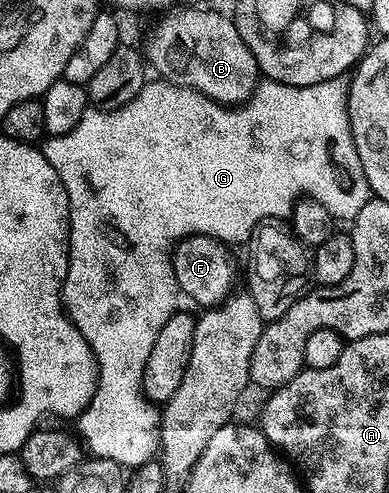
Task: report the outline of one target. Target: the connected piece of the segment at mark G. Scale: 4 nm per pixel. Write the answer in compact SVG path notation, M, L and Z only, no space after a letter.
M344 77L330 79L327 85L314 83L310 87L294 87L264 79L257 85L255 93L239 107L225 107L219 101L203 97L197 89L185 89L163 79L156 79L153 85L152 82L145 84L144 89L138 91L138 95L134 95L134 99L130 99L130 103L126 103L121 109L89 107L82 119L78 119L78 127L74 127L74 131L66 131L66 135L57 137L49 136L43 142L44 158L58 175L68 196L68 270L60 289L62 309L67 320L68 317L72 320L71 328L87 343L92 358L96 360L96 390L87 407L79 414L80 437L92 457L114 459L114 463L119 465L135 467L144 465L159 454L161 410L146 400L142 392L142 375L146 371L146 358L154 347L154 339L158 339L158 331L162 331L166 319L170 319L170 315L178 309L176 276L170 258L170 248L176 242L184 237L214 237L221 243L247 242L256 226L265 224L269 219L291 218L292 207L301 195L313 197L315 201L322 203L322 207L326 207L326 211L330 211L334 219L340 220L341 217L345 223L355 219L358 211L366 207L370 190L362 171L362 163L358 159L358 151L354 147L347 104L348 86Z

